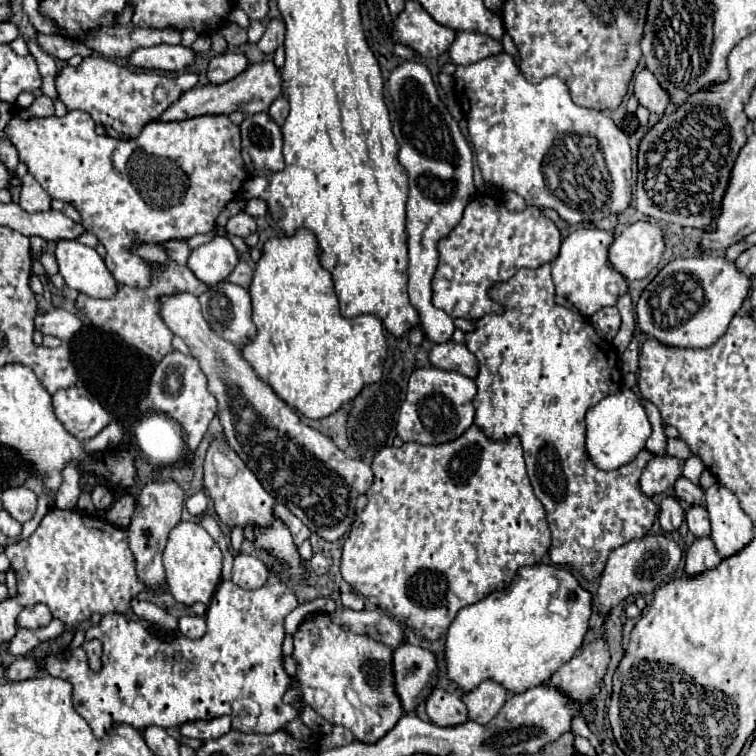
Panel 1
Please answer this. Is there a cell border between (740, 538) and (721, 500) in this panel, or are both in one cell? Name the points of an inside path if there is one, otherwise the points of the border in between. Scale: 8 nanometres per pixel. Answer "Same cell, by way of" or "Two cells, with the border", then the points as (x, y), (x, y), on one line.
Same cell, by way of (733, 518)

